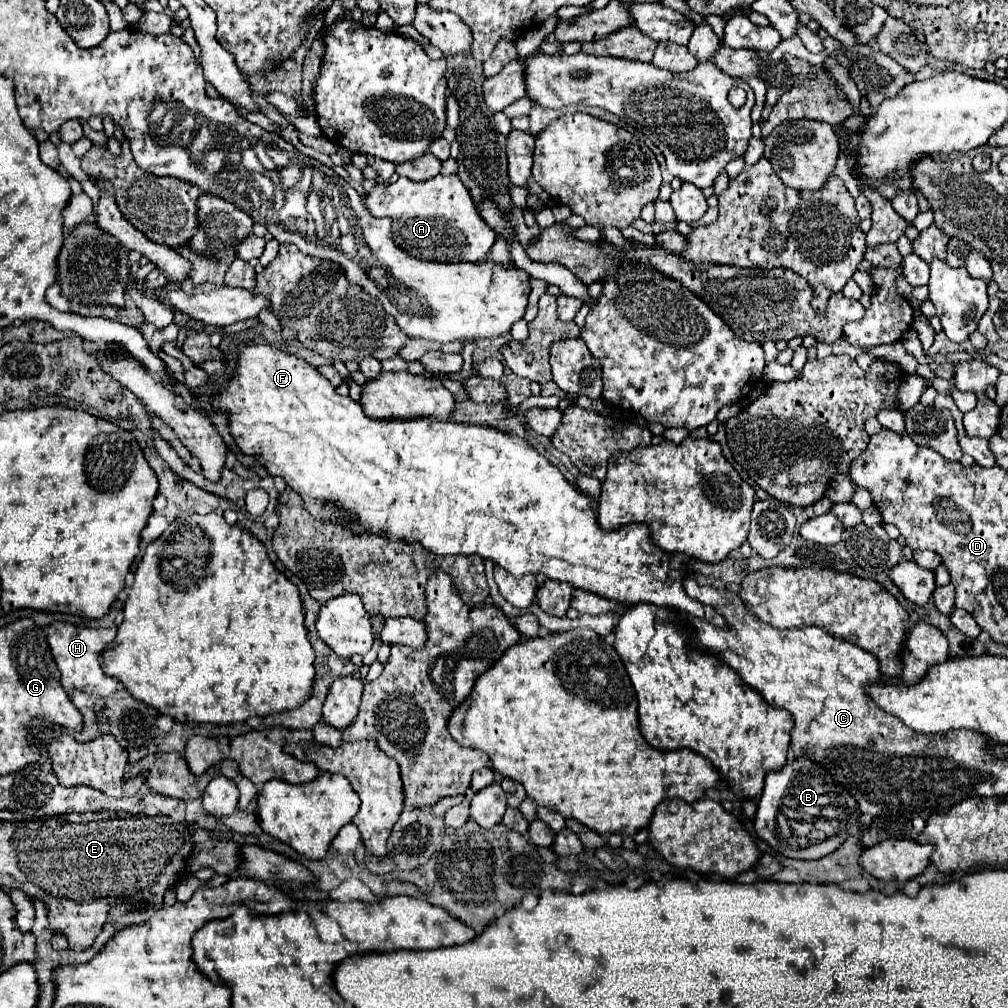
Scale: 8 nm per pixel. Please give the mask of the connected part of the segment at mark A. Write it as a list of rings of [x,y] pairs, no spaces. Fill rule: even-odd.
[[[436,175],[430,181],[410,181],[406,177],[400,177],[396,183],[390,185],[376,185],[366,195],[366,205],[374,217],[390,217],[392,219],[392,235],[394,241],[408,251],[410,255],[418,259],[428,261],[470,261],[480,263],[486,259],[490,247],[496,241],[496,233],[486,225],[486,221],[480,217],[470,191],[466,191],[464,183],[458,175]]]

